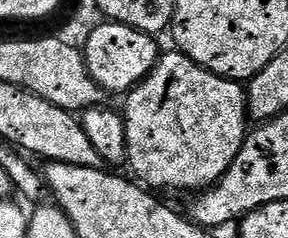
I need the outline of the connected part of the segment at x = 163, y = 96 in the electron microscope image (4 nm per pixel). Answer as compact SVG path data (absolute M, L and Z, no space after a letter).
M179 51L161 52L158 63L146 79L142 79L127 94L128 101L122 106L126 123L126 147L128 148L127 168L136 172L135 180L149 190L192 189L203 191L216 184L220 177L234 163L244 138L250 132L248 99L246 89L239 81L214 75L194 63Z

